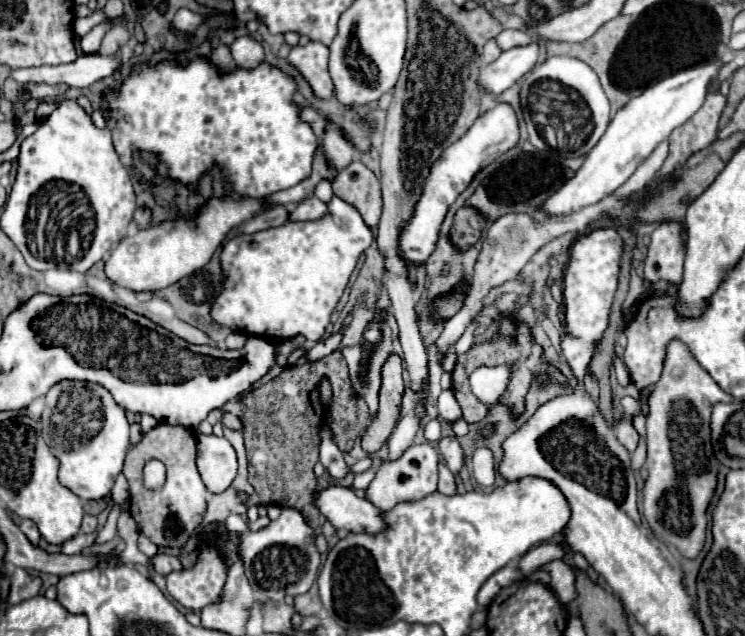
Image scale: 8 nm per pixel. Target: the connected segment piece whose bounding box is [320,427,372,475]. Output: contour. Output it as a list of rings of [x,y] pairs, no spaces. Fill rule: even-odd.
[[[328,427],[322,429],[320,439],[322,439],[322,443],[320,443],[320,463],[324,465],[324,469],[330,475],[348,475],[352,471],[366,471],[366,469],[372,467],[372,459],[370,457],[366,457],[366,459],[362,459],[362,461],[358,461],[354,465],[348,465],[344,461],[344,455],[340,453],[340,449],[330,441],[332,433],[330,433]]]

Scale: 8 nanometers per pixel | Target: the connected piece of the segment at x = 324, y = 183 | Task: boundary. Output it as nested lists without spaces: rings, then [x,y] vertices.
[[[322,179],[318,185],[316,185],[316,189],[314,189],[314,195],[320,199],[320,201],[324,201],[324,203],[328,203],[332,197],[334,197],[334,193],[332,193],[332,183],[330,183],[330,179]]]

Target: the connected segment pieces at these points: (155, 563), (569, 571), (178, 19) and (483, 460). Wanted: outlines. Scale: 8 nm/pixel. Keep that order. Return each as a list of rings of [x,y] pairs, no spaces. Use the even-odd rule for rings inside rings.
[[[158,553],[158,555],[150,557],[150,563],[152,563],[152,569],[154,569],[156,573],[162,573],[162,575],[168,575],[170,571],[182,569],[182,563],[178,561],[178,557],[164,555],[164,553]]]
[[[552,561],[544,565],[542,569],[546,569],[552,575],[552,591],[558,595],[558,599],[564,605],[576,599],[576,569],[574,567],[566,565],[564,561]]]
[[[180,9],[180,11],[174,15],[174,27],[176,27],[178,31],[184,31],[184,33],[194,31],[200,23],[202,23],[202,17],[200,17],[198,13],[192,13],[190,9]]]
[[[476,447],[476,451],[472,453],[472,467],[474,467],[474,479],[480,485],[484,487],[494,485],[496,469],[494,469],[494,453],[490,449]]]

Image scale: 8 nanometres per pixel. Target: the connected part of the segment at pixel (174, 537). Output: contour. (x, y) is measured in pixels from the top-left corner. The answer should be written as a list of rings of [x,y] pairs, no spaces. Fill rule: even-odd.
[[[156,425],[144,433],[138,445],[130,447],[122,473],[130,483],[130,515],[138,523],[140,533],[158,547],[182,547],[206,513],[206,487],[196,469],[196,435],[186,427]],[[152,457],[160,459],[168,469],[166,483],[158,491],[148,491],[142,485],[142,467]]]

